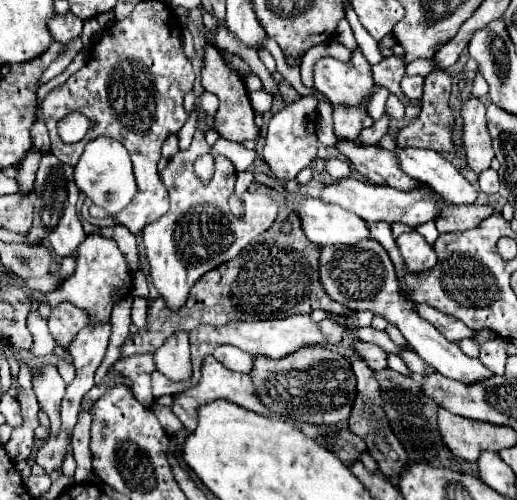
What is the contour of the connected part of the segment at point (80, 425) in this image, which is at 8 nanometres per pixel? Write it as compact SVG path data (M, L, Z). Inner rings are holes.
M84 409L72 433L72 453L76 459L76 483L84 483L92 475L92 455L90 455L90 409Z

